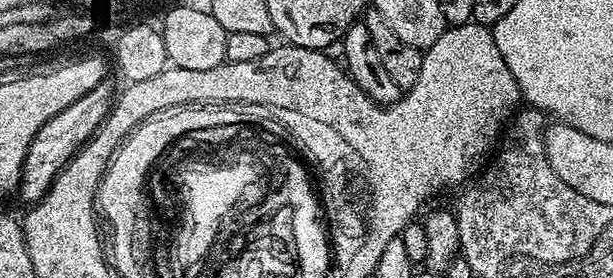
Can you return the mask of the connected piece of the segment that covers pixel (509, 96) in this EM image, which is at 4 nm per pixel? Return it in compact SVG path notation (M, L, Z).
M475 22L457 28L445 27L438 42L434 42L434 46L424 52L416 85L407 89L396 104L389 105L374 103L327 53L319 49L281 45L278 48L271 47L262 58L250 62L224 61L214 66L214 70L182 70L169 66L154 78L137 80L133 87L136 89L117 106L116 120L132 130L161 110L181 106L239 104L254 108L265 106L270 110L274 107L297 108L300 114L306 114L308 118L324 120L340 127L344 136L364 157L364 163L368 164L368 184L376 184L376 208L384 208L384 220L392 220L392 216L396 216L396 220L404 220L409 227L420 206L435 192L443 188L459 189L465 183L463 180L468 175L471 177L485 163L484 155L493 151L492 143L501 139L510 117L517 111L516 103L522 100L514 74L510 74L510 66L506 66L494 42L492 28Z

